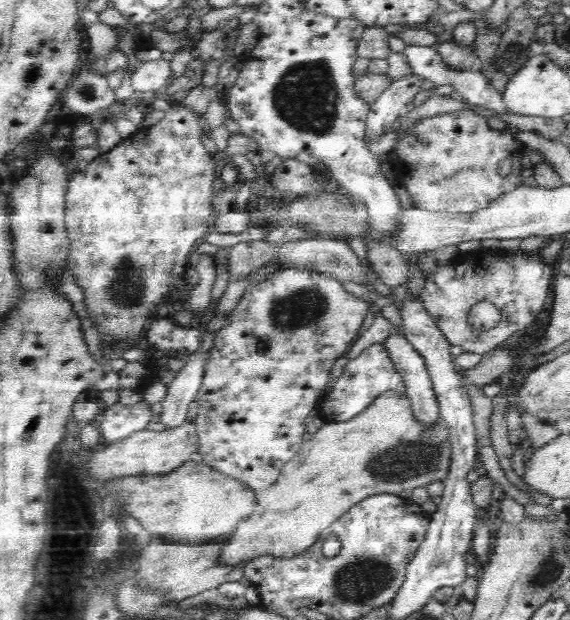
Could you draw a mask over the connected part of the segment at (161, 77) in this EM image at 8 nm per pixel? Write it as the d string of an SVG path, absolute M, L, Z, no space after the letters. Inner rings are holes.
M159 58L150 61L143 61L136 66L131 75L131 85L135 91L158 90L166 85L171 77L170 62Z

